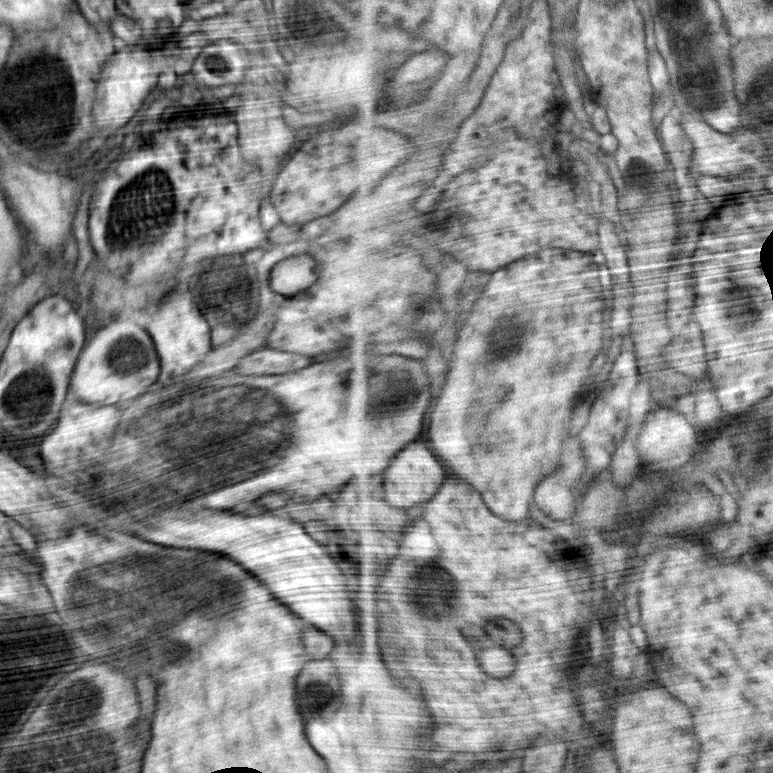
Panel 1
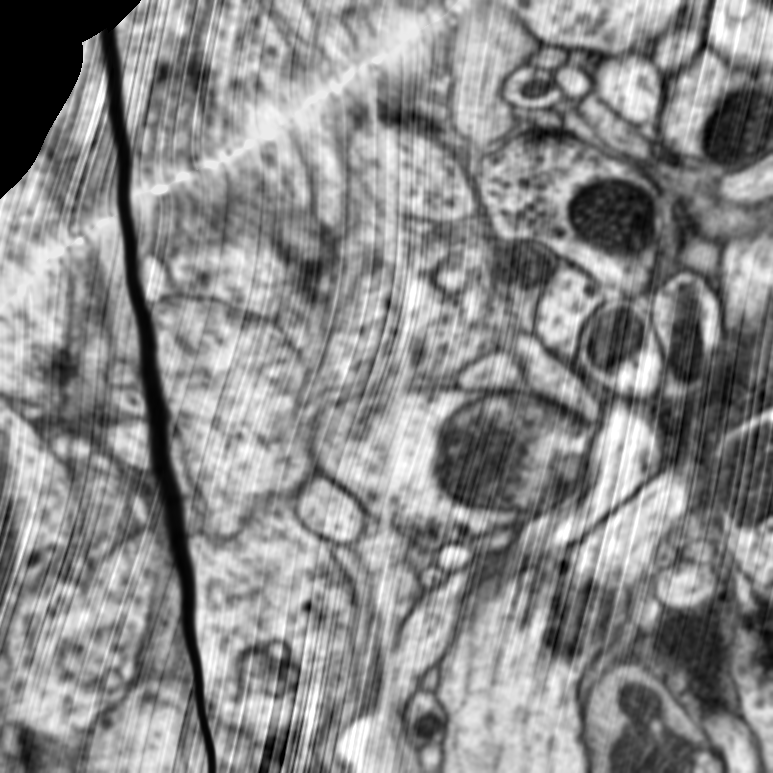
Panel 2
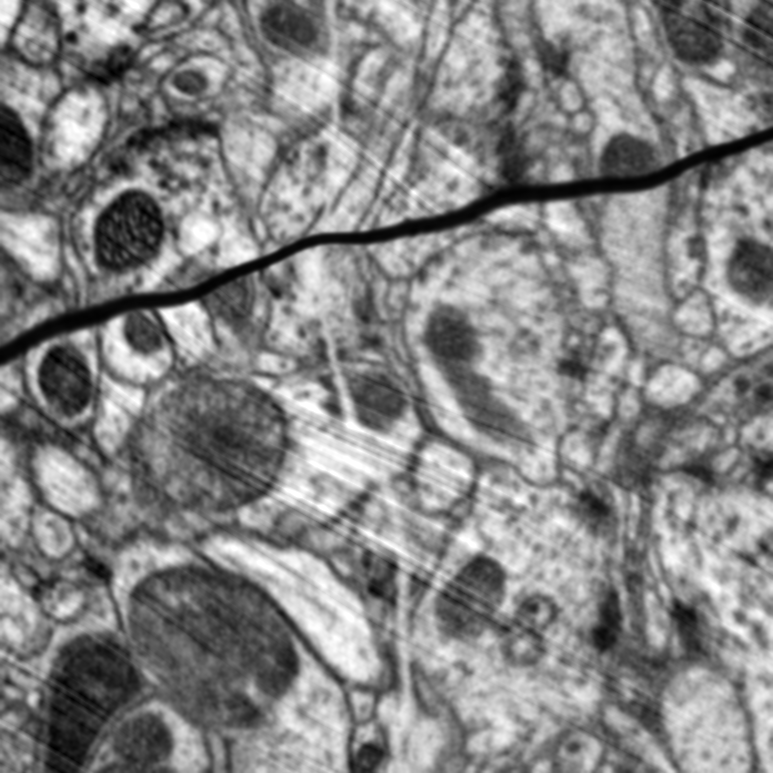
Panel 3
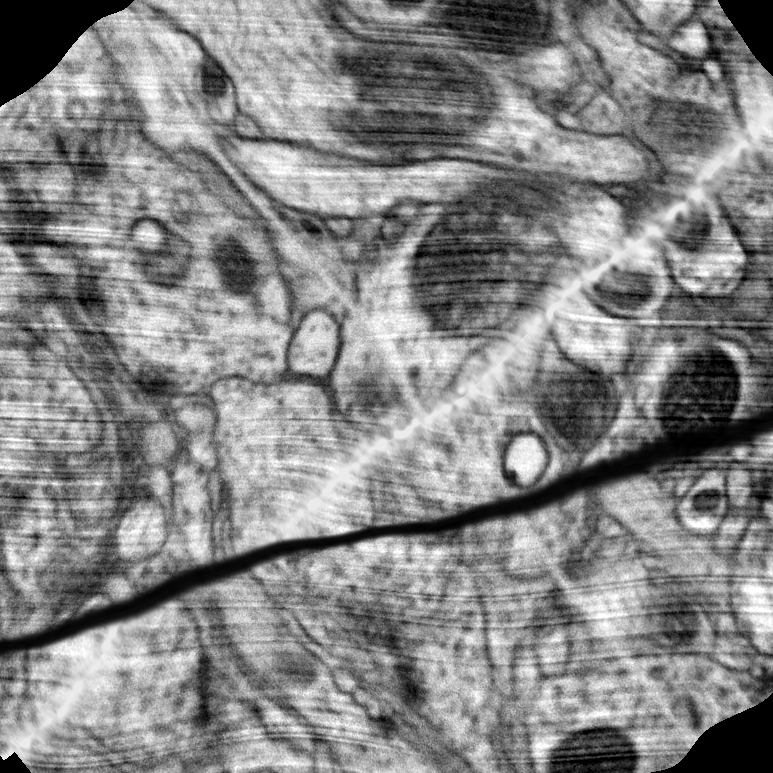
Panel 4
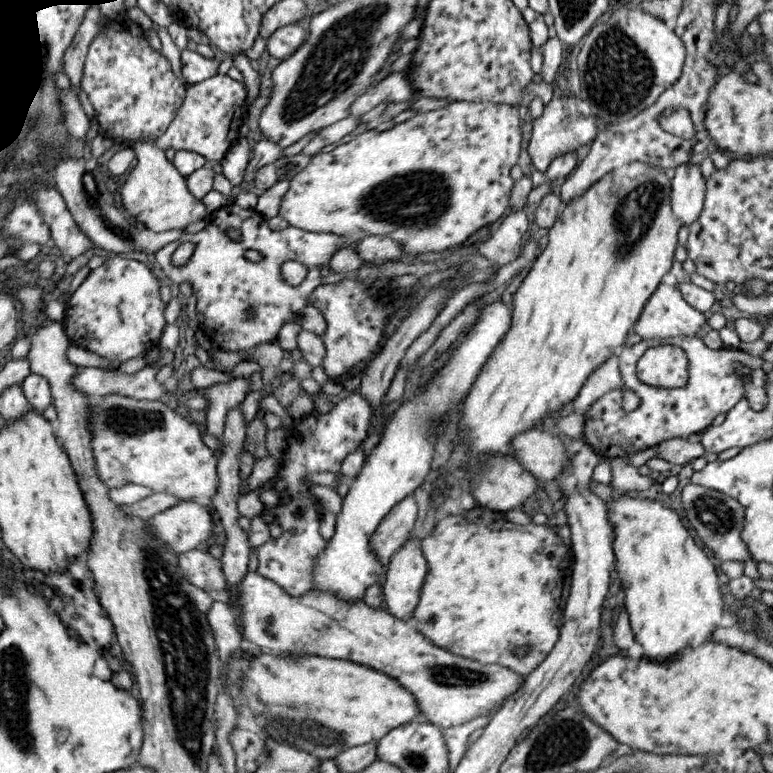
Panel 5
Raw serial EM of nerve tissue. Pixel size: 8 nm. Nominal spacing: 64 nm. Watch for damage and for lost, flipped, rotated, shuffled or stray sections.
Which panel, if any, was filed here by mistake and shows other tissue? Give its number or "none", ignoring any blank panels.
5

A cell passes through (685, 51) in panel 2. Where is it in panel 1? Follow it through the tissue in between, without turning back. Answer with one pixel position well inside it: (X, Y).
(94, 0)

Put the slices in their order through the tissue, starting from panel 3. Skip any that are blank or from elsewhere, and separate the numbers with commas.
3, 1, 4, 2

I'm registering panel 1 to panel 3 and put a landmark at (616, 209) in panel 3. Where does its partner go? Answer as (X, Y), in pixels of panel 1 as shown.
(640, 244)

